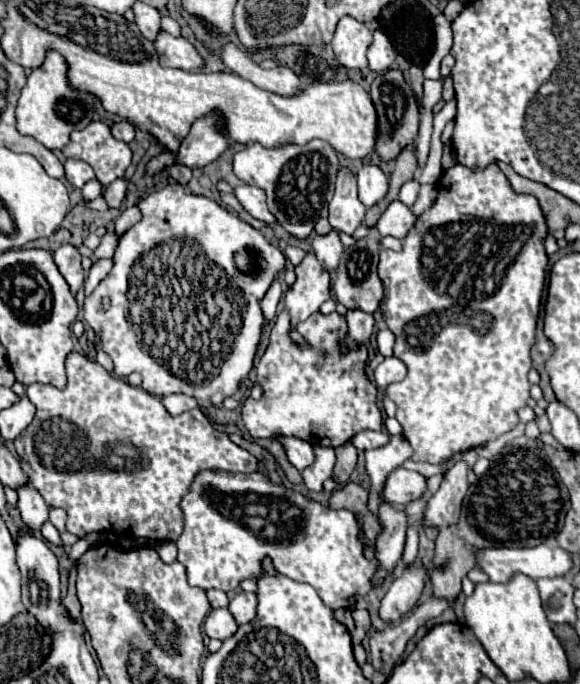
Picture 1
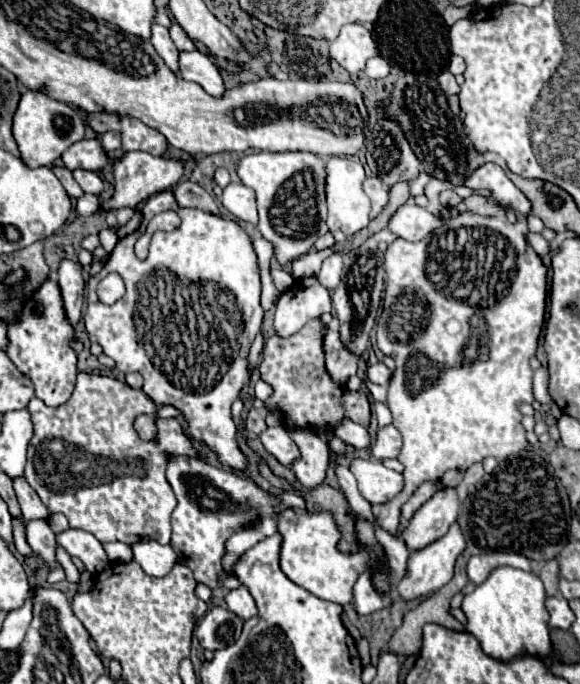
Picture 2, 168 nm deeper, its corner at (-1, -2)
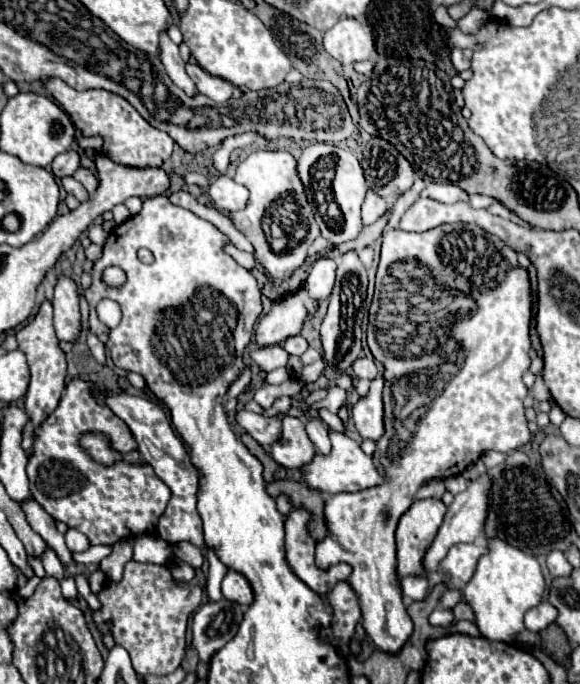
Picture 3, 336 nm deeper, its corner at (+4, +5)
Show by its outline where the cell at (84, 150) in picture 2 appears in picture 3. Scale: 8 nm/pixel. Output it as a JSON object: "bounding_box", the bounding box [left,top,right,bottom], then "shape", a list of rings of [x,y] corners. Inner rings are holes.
{"bounding_box":[51,151,79,179],"shape":[[[65,151],[65,153],[61,153],[61,155],[57,155],[53,159],[51,169],[53,169],[53,175],[57,179],[69,177],[69,175],[73,175],[79,169],[79,155],[75,151]]]}

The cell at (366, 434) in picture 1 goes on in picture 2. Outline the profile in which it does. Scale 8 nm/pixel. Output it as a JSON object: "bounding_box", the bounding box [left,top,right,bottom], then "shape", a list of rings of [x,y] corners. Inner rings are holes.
{"bounding_box":[334,420,372,450],"shape":[[[344,420],[344,422],[334,430],[334,434],[336,434],[338,438],[342,438],[346,444],[350,444],[350,446],[354,446],[354,448],[358,448],[358,450],[360,450],[360,448],[370,448],[370,442],[372,442],[370,432],[368,432],[364,426],[352,422],[352,420]]]}

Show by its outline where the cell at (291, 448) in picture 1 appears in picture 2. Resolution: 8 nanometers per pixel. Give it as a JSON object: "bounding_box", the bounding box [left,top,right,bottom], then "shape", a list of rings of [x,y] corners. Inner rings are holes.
{"bounding_box":[260,426,298,466],"shape":[[[284,426],[268,428],[260,434],[260,440],[266,446],[266,450],[274,454],[278,462],[282,462],[284,466],[292,466],[294,458],[298,458],[298,446],[294,446],[294,440],[290,438]]]}

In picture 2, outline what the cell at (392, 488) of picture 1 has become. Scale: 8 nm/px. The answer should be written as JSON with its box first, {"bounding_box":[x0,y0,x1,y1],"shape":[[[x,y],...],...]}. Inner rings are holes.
{"bounding_box":[350,458,404,504],"shape":[[[356,458],[352,460],[350,470],[358,480],[360,494],[370,504],[386,504],[388,500],[392,500],[396,494],[402,492],[402,486],[404,486],[402,474],[388,470],[378,460]]]}

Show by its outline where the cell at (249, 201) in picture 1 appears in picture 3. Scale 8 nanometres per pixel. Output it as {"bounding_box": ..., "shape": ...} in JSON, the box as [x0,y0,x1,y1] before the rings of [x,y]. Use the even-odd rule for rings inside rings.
{"bounding_box":[209,175,249,211],"shape":[[[221,175],[211,183],[209,197],[221,211],[239,211],[247,205],[249,191],[243,185],[237,185],[231,177]]]}

